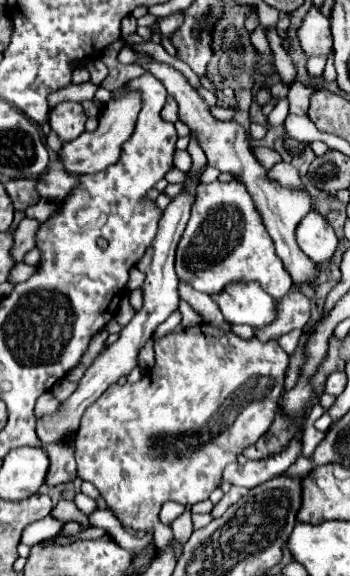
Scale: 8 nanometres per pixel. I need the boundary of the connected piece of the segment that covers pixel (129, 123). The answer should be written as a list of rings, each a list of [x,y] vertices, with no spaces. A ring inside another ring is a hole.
[[[128,94],[124,98],[112,100],[104,106],[104,114],[100,116],[100,124],[96,128],[96,132],[84,132],[82,136],[78,136],[76,140],[70,140],[62,146],[62,150],[58,152],[58,158],[64,166],[66,172],[82,176],[82,174],[96,174],[104,168],[108,168],[110,164],[114,164],[120,156],[120,148],[124,144],[124,140],[132,134],[136,116],[140,112],[140,98],[138,94]]]

